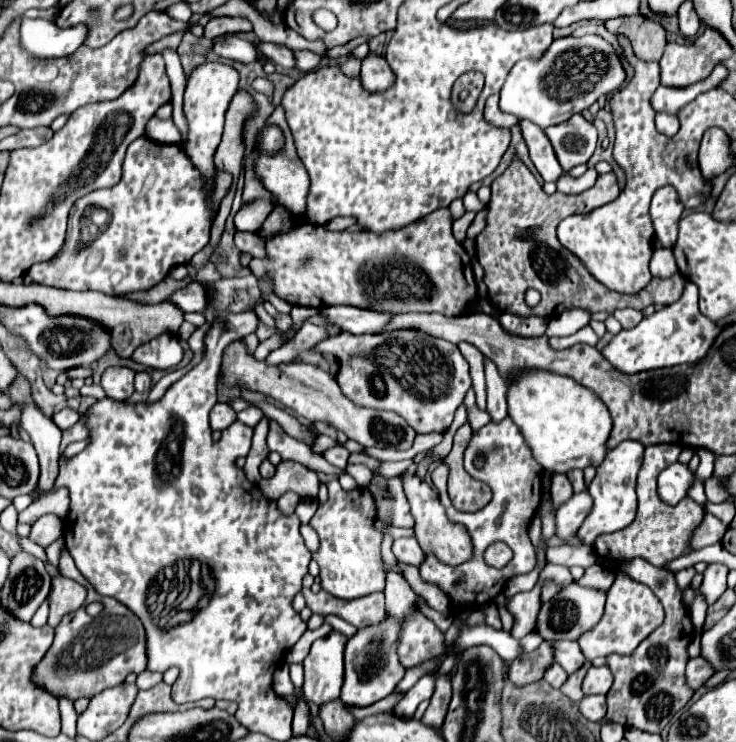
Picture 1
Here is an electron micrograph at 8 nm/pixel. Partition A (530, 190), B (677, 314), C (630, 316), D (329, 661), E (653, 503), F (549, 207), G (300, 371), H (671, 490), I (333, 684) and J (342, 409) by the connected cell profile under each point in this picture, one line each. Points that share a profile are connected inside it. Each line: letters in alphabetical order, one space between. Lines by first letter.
A F
B
C
D I
E
G J
H

